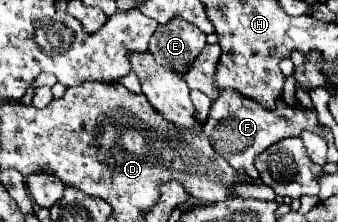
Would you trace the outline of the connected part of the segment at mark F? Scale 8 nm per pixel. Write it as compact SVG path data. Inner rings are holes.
M220 91L218 99L212 103L210 115L202 131L208 135L216 153L220 153L234 169L242 169L252 179L258 179L258 171L254 167L254 157L260 155L270 145L286 139L286 137L300 137L302 131L312 131L322 137L320 127L322 123L316 117L314 109L304 109L300 103L288 105L284 99L276 103L274 111L268 111L264 105L244 99L236 95L236 91Z

